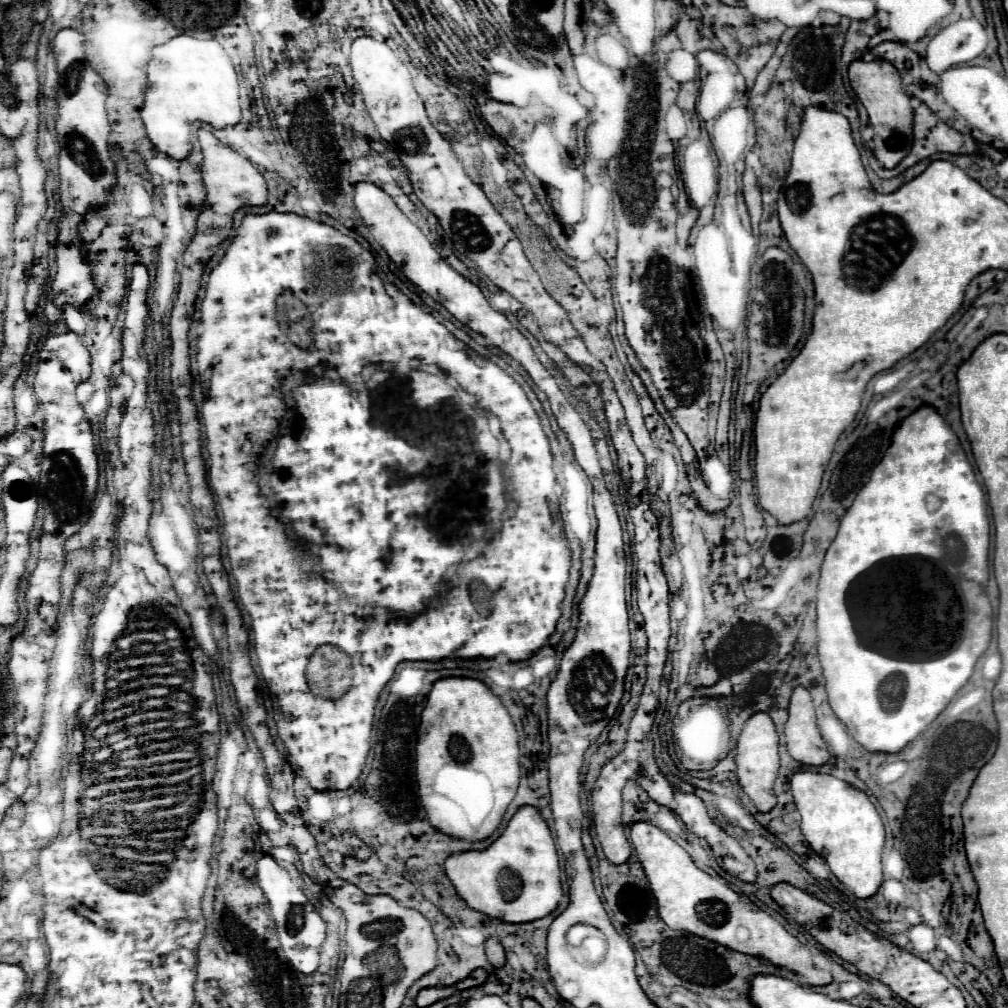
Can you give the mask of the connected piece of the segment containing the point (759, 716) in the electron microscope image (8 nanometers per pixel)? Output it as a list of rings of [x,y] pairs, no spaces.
[[[763,711],[751,715],[737,739],[737,777],[739,783],[743,787],[743,791],[751,797],[751,801],[755,803],[755,807],[759,811],[771,811],[777,803],[775,793],[773,793],[773,785],[779,773],[779,737],[771,717]]]

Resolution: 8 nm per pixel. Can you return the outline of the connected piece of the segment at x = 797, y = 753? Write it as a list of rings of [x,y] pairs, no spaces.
[[[795,687],[789,705],[789,719],[785,723],[785,739],[789,755],[811,767],[821,767],[829,761],[829,751],[819,735],[815,721],[815,705],[805,687]]]

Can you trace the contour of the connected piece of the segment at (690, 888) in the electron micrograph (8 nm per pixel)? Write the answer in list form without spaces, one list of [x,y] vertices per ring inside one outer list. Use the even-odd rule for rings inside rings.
[[[635,823],[629,835],[657,899],[659,917],[671,929],[693,933],[745,955],[763,957],[777,967],[785,967],[797,975],[803,975],[809,985],[829,985],[833,981],[831,973],[813,965],[811,951],[793,935],[789,935],[769,913],[761,911],[745,895],[735,893],[727,885],[701,871],[691,861],[687,851],[659,827],[651,823]]]

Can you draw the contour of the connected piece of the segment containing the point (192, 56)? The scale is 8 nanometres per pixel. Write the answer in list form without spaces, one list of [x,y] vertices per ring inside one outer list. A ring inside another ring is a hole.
[[[177,35],[153,49],[149,61],[149,87],[141,111],[151,143],[165,155],[181,161],[191,153],[191,123],[203,121],[215,129],[237,125],[241,121],[237,73],[229,55],[215,41],[203,41],[189,35]]]

